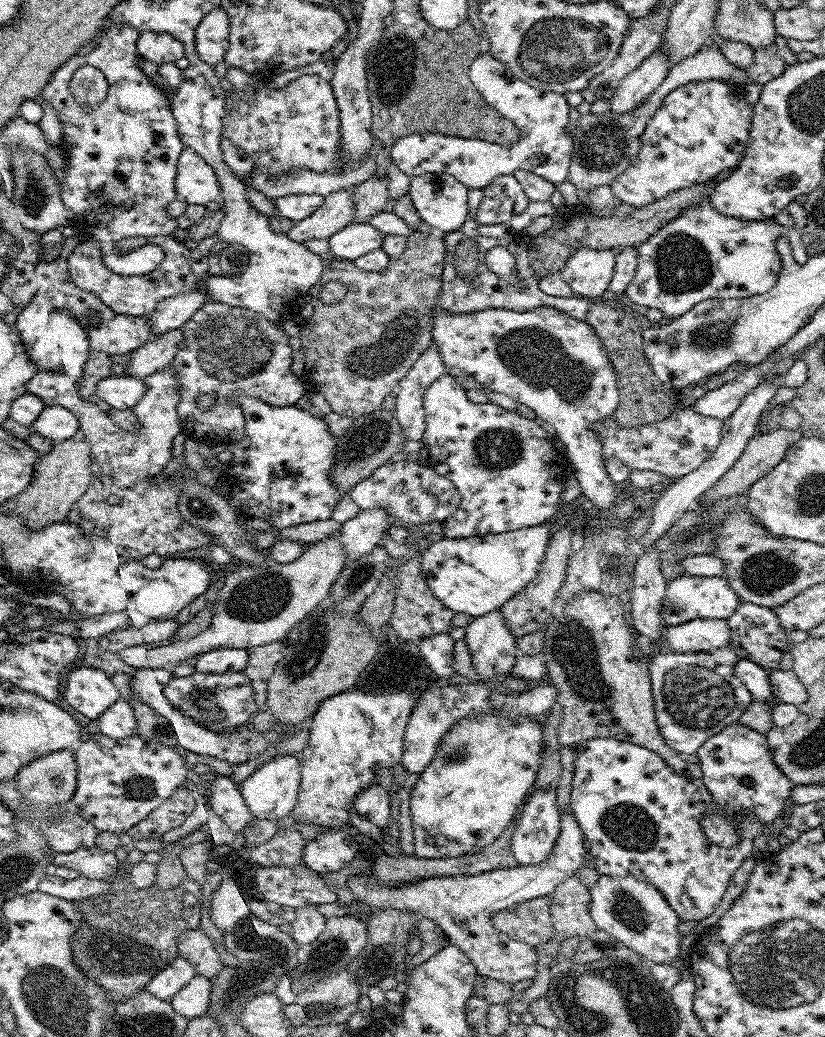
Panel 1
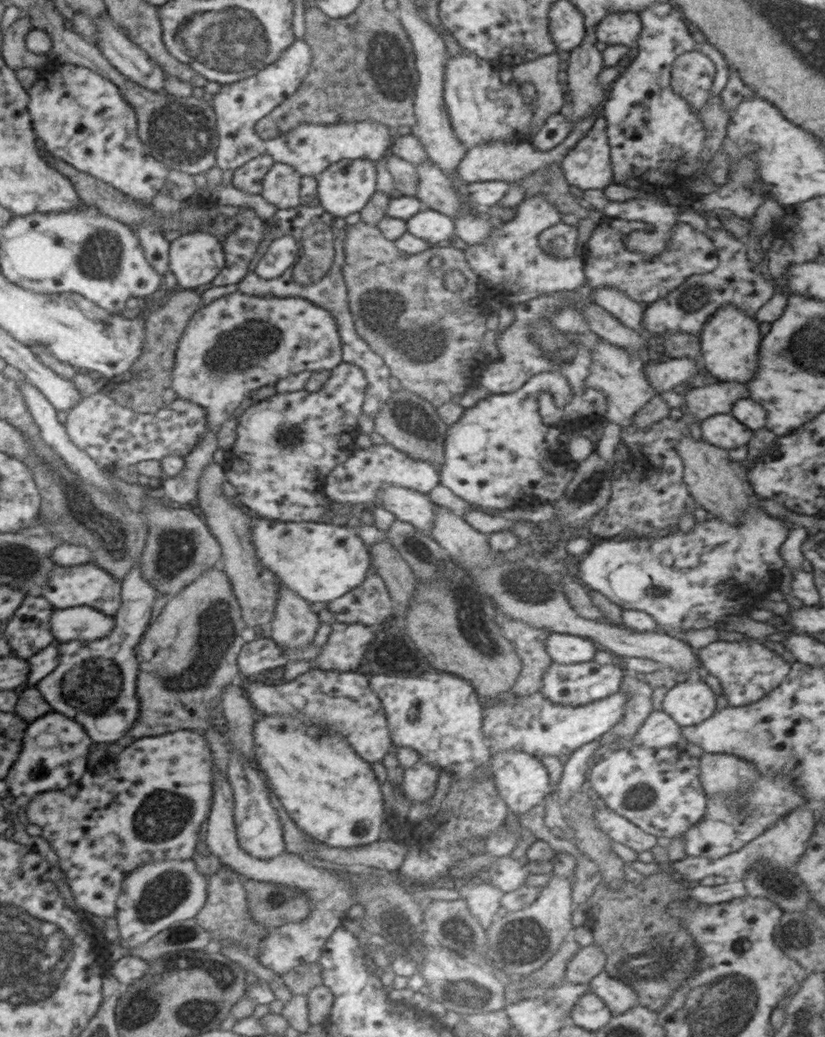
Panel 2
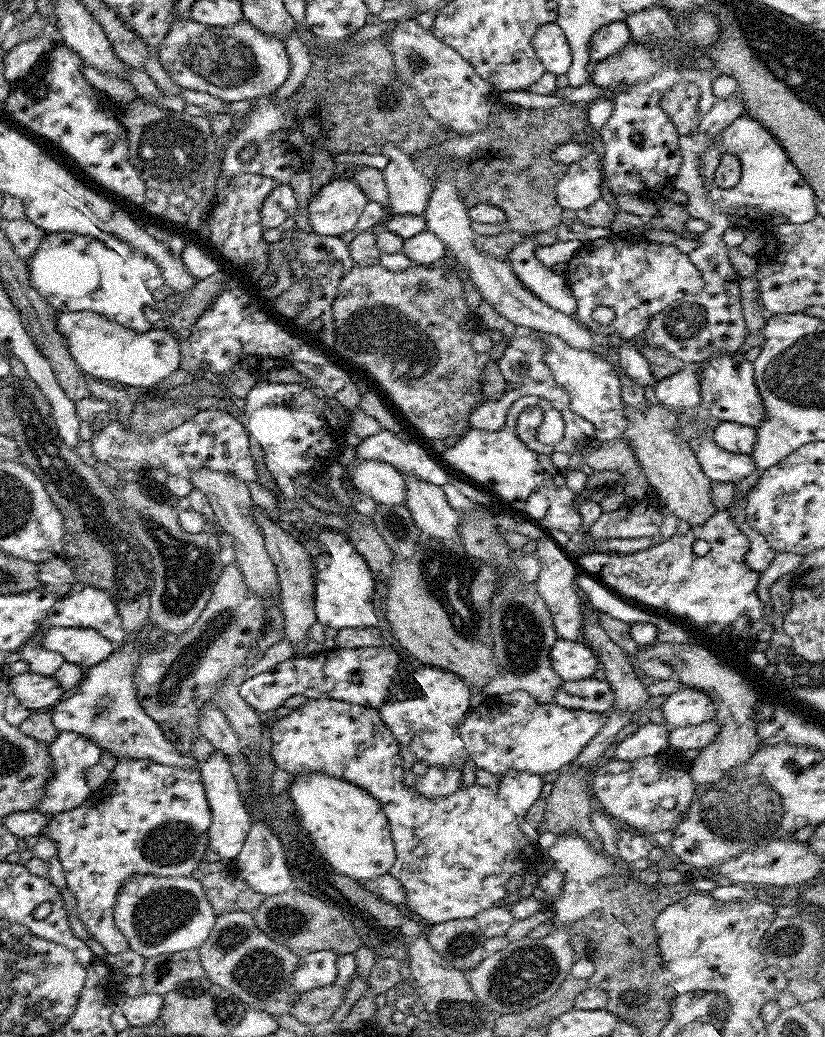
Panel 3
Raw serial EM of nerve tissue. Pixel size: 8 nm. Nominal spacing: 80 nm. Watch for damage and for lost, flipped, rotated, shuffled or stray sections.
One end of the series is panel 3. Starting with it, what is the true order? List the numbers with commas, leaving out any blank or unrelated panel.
3, 2, 1

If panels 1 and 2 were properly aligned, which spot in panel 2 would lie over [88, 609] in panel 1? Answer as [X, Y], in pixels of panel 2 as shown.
[691, 617]

